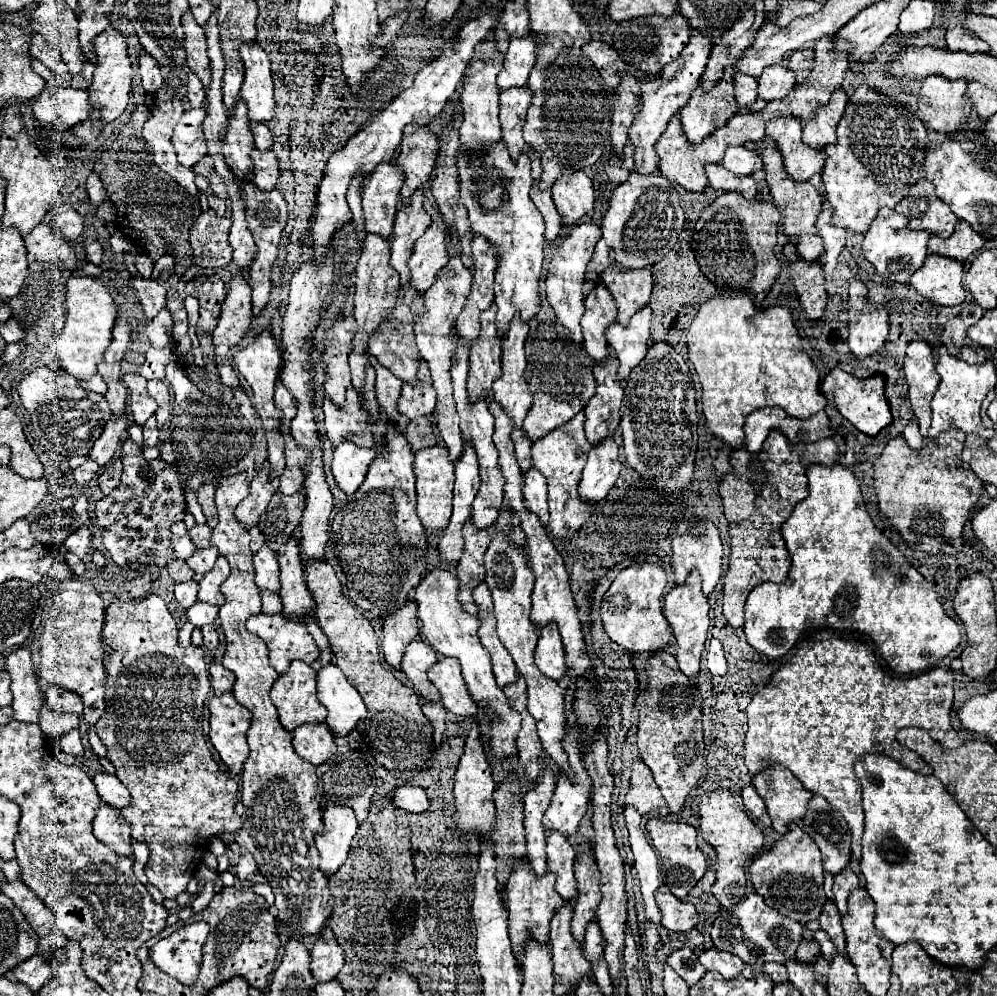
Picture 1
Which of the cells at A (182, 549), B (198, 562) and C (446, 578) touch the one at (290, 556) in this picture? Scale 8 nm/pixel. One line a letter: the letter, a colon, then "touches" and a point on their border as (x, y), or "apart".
A: apart
B: apart
C: apart

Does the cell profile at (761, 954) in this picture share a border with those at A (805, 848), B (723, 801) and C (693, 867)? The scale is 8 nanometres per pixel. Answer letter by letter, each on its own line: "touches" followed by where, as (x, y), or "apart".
A: touches (778, 911)
B: touches (734, 904)
C: apart

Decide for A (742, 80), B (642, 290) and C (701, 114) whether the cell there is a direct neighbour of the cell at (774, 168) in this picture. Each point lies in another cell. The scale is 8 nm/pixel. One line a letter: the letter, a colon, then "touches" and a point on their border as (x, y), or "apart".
A: apart
B: apart
C: apart

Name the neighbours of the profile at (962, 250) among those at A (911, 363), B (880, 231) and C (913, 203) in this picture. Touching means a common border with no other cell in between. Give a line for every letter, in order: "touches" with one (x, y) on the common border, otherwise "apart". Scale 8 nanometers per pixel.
A: apart
B: touches (926, 244)
C: touches (948, 236)

